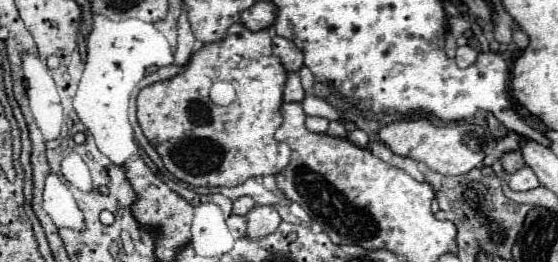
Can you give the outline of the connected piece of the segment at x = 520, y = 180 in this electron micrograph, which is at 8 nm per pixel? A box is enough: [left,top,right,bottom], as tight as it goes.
[510,166,540,190]

